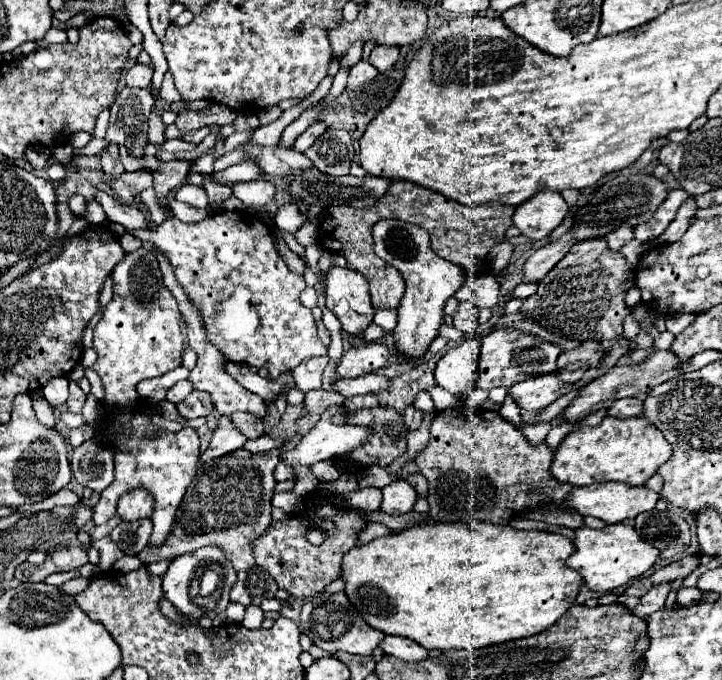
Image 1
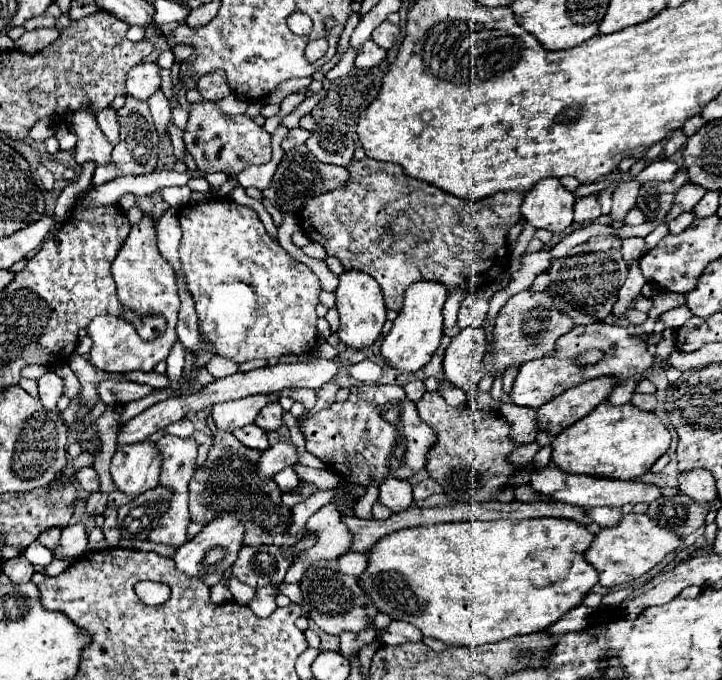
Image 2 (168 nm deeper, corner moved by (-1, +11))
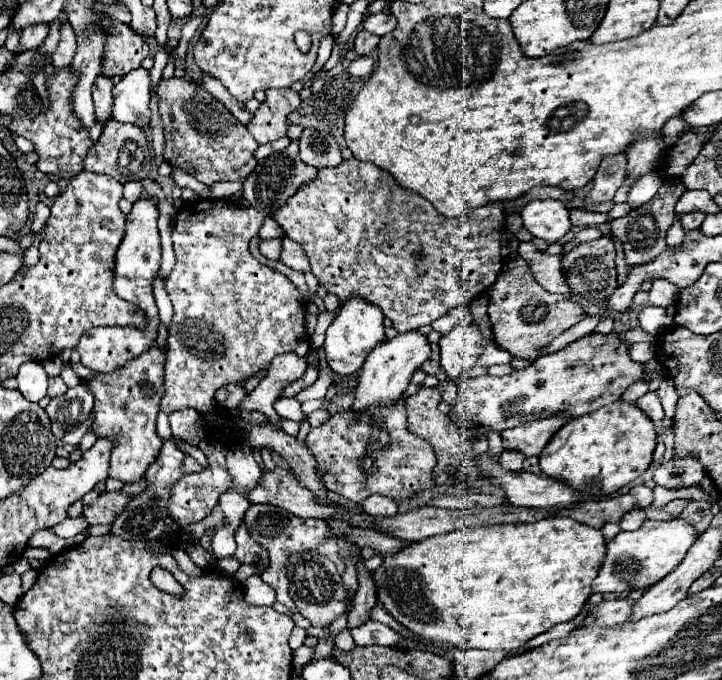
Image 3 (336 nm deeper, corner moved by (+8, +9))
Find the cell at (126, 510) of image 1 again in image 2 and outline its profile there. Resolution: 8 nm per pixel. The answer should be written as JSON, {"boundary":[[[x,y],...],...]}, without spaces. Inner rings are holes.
{"boundary":[[[139,442],[117,448],[111,460],[111,476],[117,484],[117,490],[139,496],[159,484],[163,454],[155,442]]]}

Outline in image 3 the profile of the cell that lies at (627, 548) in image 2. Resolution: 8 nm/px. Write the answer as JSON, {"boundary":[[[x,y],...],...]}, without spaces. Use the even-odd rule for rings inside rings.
{"boundary":[[[646,520],[634,532],[618,532],[616,538],[608,540],[606,556],[600,566],[596,580],[592,582],[594,592],[630,592],[636,588],[648,588],[664,578],[670,570],[674,570],[682,558],[686,556],[688,548],[694,544],[698,532],[686,524],[684,520]]]}

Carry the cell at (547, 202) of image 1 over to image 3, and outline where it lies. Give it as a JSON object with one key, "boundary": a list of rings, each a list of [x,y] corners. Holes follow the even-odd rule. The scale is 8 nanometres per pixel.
{"boundary":[[[552,198],[530,200],[520,210],[520,216],[524,220],[524,228],[536,238],[546,240],[548,244],[558,242],[572,226],[564,202]]]}

